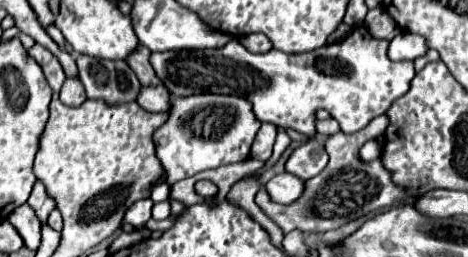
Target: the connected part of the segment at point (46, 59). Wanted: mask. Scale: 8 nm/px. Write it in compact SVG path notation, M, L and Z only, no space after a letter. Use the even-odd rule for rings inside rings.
M35 43L31 49L27 49L27 51L29 51L29 55L41 65L41 69L43 69L43 73L45 73L45 77L47 77L51 89L53 89L55 93L59 93L59 89L61 89L61 85L63 85L63 81L65 81L65 73L63 73L63 67L61 67L59 59L57 59L51 51L47 51L45 47L41 47L41 45L37 45L37 43Z

